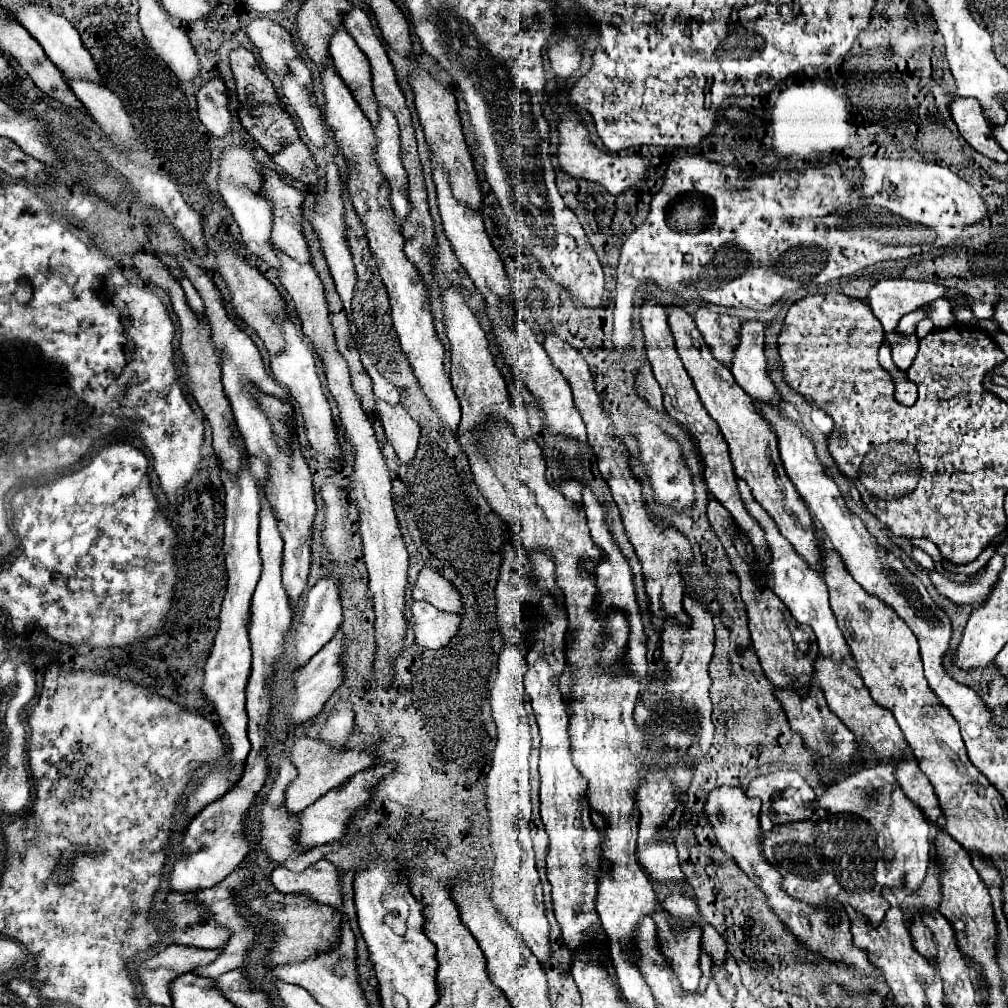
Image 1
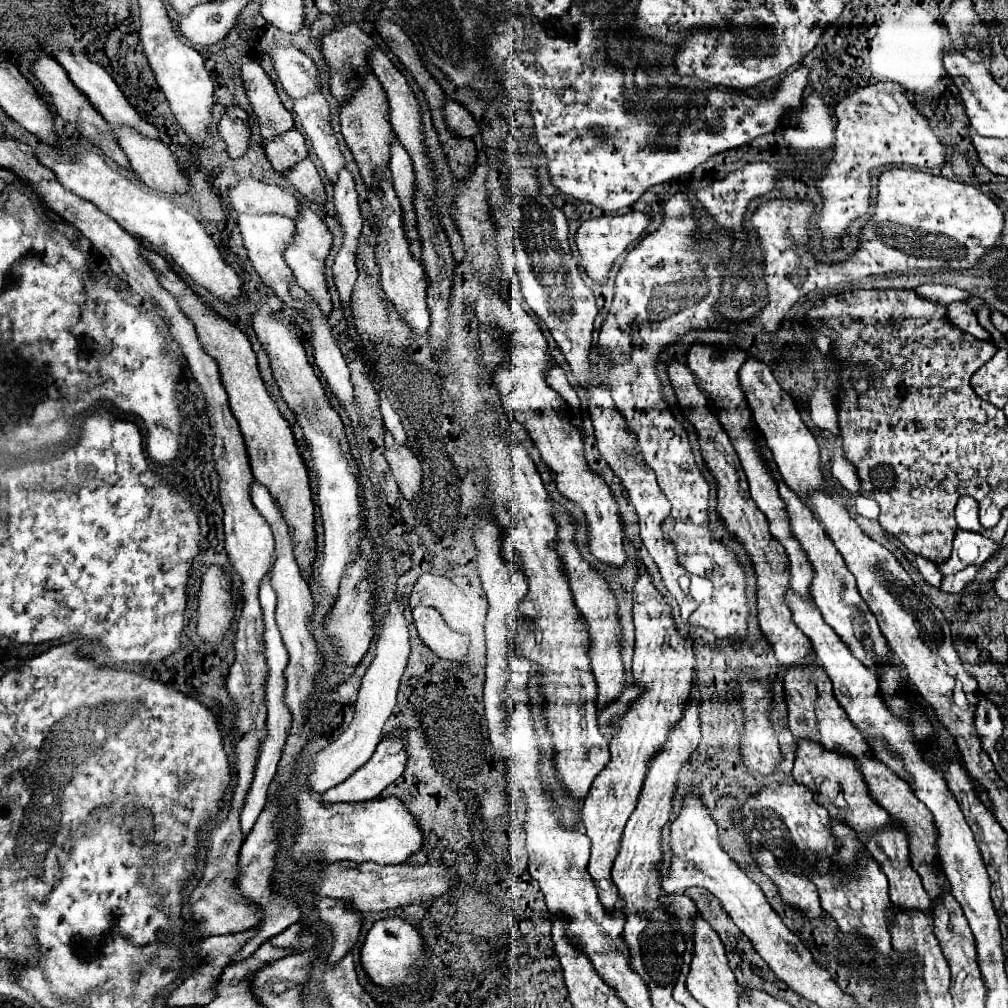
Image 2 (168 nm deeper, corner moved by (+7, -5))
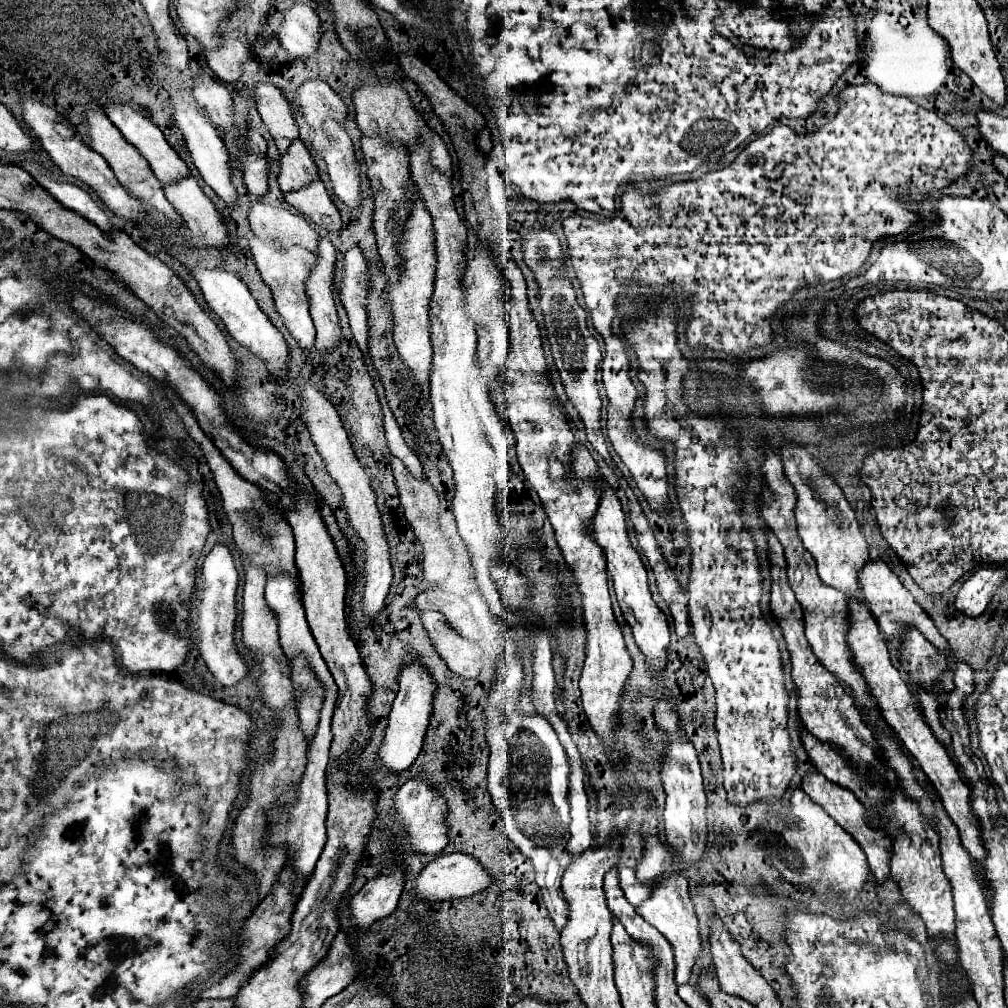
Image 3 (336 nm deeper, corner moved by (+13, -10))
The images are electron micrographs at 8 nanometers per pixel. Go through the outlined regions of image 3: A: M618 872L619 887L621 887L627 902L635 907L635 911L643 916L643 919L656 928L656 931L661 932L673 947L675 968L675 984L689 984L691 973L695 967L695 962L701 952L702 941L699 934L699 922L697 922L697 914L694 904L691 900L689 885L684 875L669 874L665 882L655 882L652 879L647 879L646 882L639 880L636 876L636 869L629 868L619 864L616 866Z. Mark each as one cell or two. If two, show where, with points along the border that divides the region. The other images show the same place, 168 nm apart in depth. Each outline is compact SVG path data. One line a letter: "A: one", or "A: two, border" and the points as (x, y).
A: two, border (653, 883), (647, 898), (635, 907)

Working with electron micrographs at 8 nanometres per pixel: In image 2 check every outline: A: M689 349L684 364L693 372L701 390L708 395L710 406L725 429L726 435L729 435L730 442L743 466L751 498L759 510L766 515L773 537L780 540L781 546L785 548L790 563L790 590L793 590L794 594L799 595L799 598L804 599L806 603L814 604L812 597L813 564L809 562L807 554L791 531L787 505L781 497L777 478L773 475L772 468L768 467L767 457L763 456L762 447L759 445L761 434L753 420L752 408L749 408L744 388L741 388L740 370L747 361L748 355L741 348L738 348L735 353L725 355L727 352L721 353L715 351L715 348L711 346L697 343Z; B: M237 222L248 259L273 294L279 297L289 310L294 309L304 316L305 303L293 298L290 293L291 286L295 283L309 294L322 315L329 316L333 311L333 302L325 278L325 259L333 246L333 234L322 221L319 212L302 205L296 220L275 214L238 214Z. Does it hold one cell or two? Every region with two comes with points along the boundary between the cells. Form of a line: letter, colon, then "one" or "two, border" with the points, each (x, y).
A: one
B: two, border (294, 220), (293, 238), (283, 251), (283, 257), (292, 270), (295, 282)

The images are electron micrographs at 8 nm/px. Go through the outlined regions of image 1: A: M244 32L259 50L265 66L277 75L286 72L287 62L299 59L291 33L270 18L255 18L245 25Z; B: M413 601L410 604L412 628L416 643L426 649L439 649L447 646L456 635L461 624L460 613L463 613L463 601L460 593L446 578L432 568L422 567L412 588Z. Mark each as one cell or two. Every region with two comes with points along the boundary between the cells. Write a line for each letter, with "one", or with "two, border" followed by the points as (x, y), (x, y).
A: one
B: two, border (413, 600), (427, 601), (438, 609), (451, 611), (458, 615)

